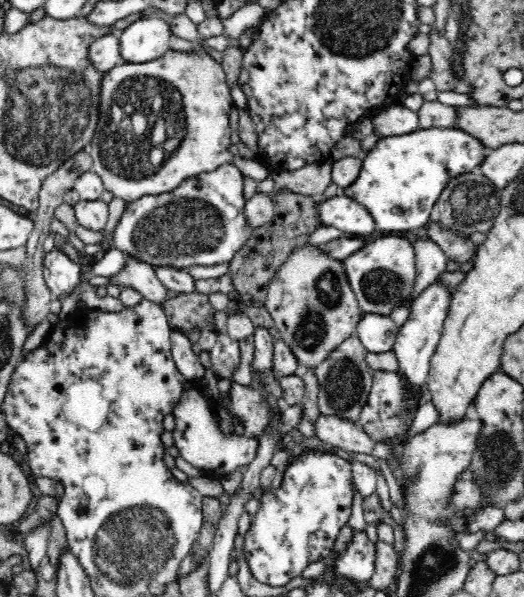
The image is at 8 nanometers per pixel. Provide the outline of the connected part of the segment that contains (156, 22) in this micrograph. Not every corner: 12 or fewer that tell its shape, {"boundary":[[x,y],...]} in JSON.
{"boundary":[[143,17],[117,34],[128,64],[155,61],[169,50],[169,25]]}

